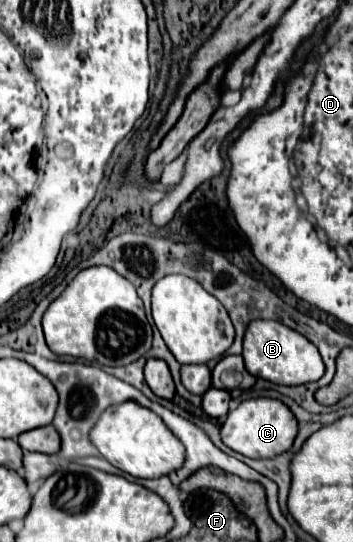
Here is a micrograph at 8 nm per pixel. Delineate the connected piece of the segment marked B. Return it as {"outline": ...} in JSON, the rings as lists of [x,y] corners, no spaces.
{"outline":[[[251,321],[243,339],[243,359],[251,375],[277,385],[303,385],[323,377],[325,365],[315,345],[279,321]]]}

